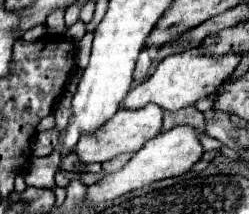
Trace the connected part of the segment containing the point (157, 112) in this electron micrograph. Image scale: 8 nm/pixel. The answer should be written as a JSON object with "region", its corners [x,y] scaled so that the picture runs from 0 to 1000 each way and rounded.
{"region":[[[586,491],[578,509],[474,509],[466,537],[369,631],[321,640],[305,715],[329,762],[418,762],[482,715],[546,715],[578,687],[586,659],[627,640],[651,603],[651,509],[635,491]]]}

